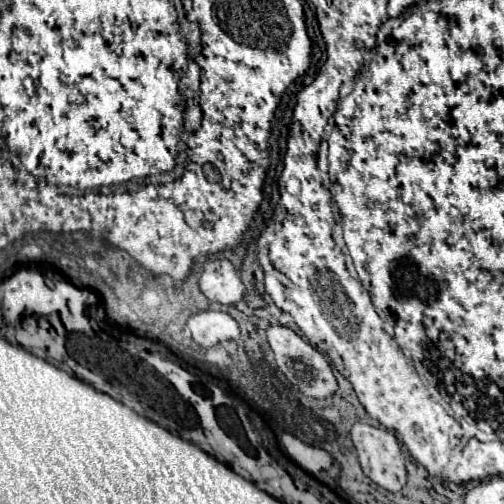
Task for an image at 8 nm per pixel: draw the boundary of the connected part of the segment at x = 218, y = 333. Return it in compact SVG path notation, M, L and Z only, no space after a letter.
M203 311L187 321L193 341L201 347L213 347L223 341L239 339L237 321L221 311Z

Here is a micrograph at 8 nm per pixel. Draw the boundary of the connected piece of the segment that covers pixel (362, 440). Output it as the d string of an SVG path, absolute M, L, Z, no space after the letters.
M353 423L349 435L351 435L351 441L355 445L363 473L373 483L377 483L379 487L383 487L387 491L393 491L393 493L401 491L403 485L407 483L407 471L405 471L405 459L401 453L401 445L395 439L395 435L387 429L377 429L377 427L371 427L367 423Z

